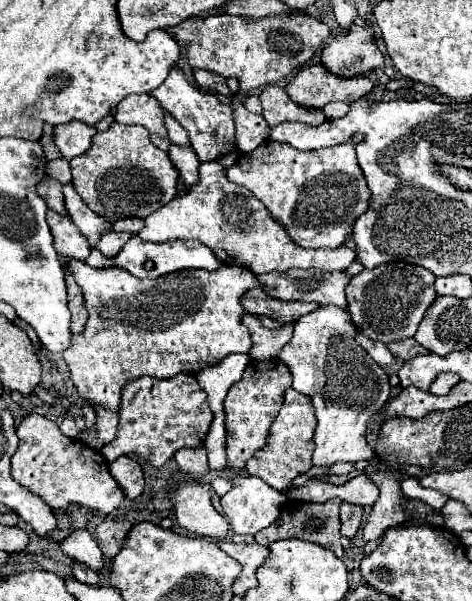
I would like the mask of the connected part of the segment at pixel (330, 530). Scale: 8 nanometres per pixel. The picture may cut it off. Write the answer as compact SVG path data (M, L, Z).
M290 499L290 501L282 507L282 513L280 513L278 521L274 521L272 525L268 525L268 527L262 529L260 533L256 533L254 539L256 539L256 543L268 547L268 545L274 543L274 541L296 537L296 539L304 539L304 541L318 543L318 545L330 549L336 557L342 557L338 507L340 507L340 499L330 499L330 501L326 501L326 503L304 503L304 501L294 501L294 499Z

